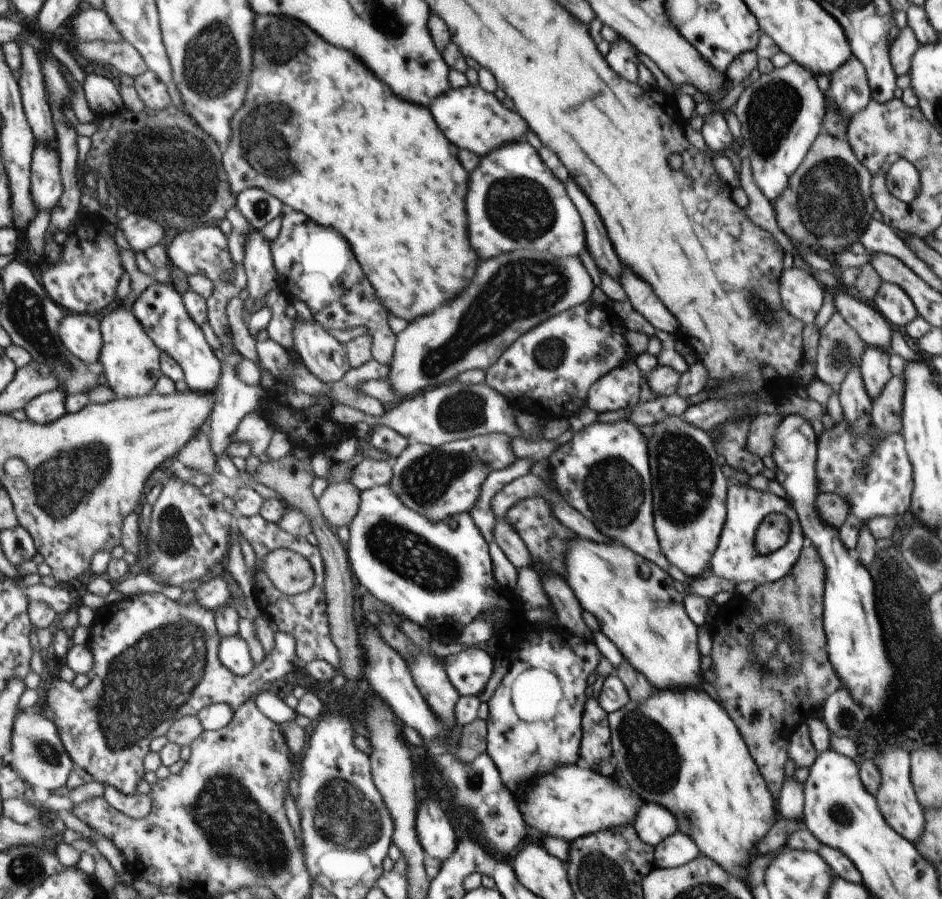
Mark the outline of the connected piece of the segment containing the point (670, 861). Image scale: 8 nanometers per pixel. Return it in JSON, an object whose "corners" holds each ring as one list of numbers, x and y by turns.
{"corners":[[678,830,655,846,655,866,660,869,679,867,700,854,701,849,693,838]]}

